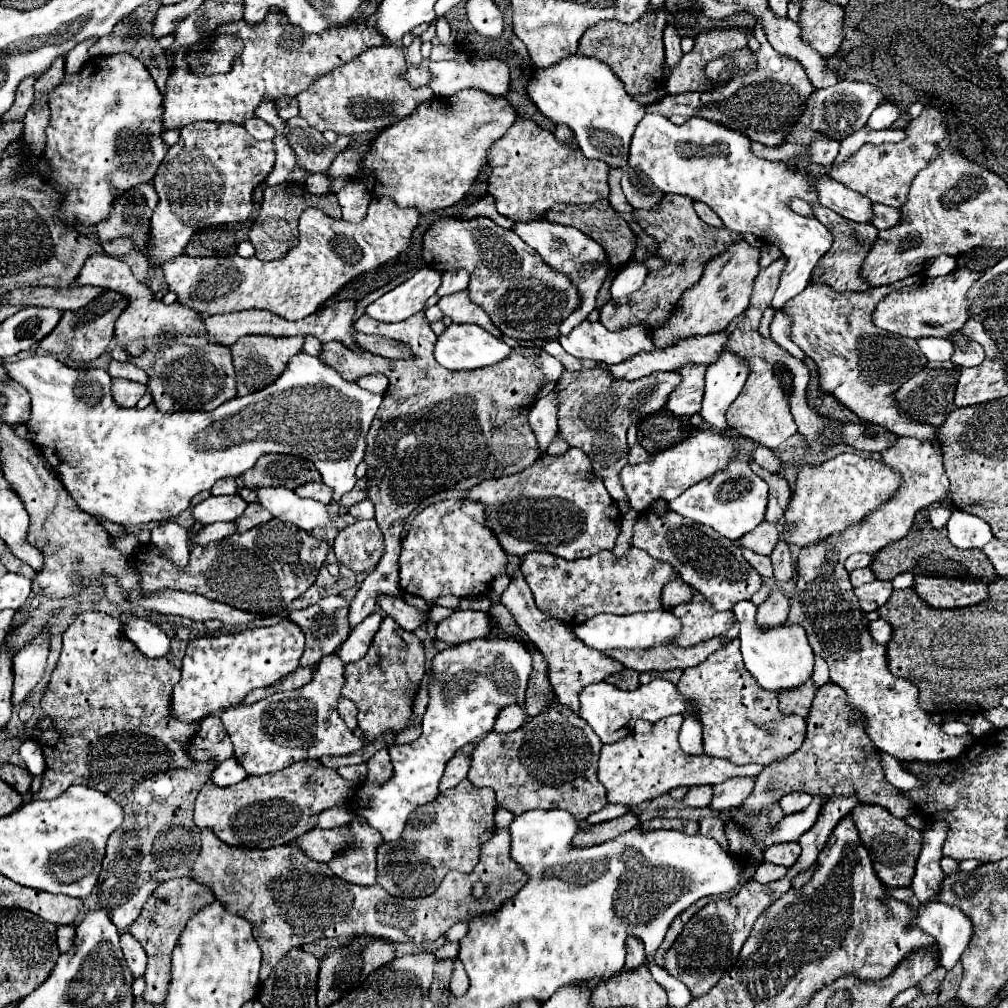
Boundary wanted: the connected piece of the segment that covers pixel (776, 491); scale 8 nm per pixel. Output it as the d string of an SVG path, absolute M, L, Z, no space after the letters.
M753 461L753 471L755 471L763 481L767 481L767 485L769 485L767 521L779 521L779 519L783 517L785 505L787 505L789 495L791 495L789 483L785 481L785 477L777 475L777 473L769 473L769 471L767 471L767 469L763 469L761 465L757 465L755 461Z

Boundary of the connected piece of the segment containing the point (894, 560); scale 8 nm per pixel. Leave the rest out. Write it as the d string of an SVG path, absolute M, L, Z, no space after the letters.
M923 523L921 527L909 531L907 537L901 541L883 547L879 553L875 553L875 561L871 565L877 579L893 581L899 573L913 573L913 575L937 575L937 577L955 577L955 579L985 579L995 581L999 579L995 569L991 569L991 561L987 561L987 555L981 549L959 549L951 545L947 539L947 529L935 529L931 523Z

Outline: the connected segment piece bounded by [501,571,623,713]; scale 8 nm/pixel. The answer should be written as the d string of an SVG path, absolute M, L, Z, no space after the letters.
M515 571L513 581L509 583L509 587L501 595L501 603L511 611L515 623L523 630L527 639L537 647L537 651L545 657L545 661L549 665L549 683L553 687L553 693L557 697L557 701L565 707L571 707L575 713L579 713L579 691L583 687L587 687L591 683L599 683L607 675L623 669L623 665L619 661L583 645L583 641L579 641L567 629L565 623L561 623L561 621L545 615L543 611L539 611L535 601L533 601L533 593L531 593L527 581L523 581L521 571Z

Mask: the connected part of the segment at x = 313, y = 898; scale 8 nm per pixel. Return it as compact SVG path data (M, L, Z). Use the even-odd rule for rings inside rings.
M201 829L201 843L201 853L193 865L191 877L207 885L229 911L251 921L253 937L263 951L261 981L269 977L271 969L291 951L291 947L301 947L319 937L337 937L339 933L351 937L357 933L385 937L395 943L435 941L459 921L495 913L527 883L527 873L523 873L509 855L509 829L497 829L483 845L483 857L471 875L451 871L433 895L419 899L391 897L381 885L361 887L347 883L335 877L327 863L305 857L295 843L275 849L231 847L219 841L211 829ZM477 881L485 885L485 895L481 899L471 895L471 887Z

